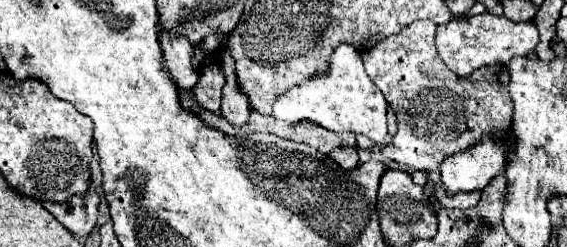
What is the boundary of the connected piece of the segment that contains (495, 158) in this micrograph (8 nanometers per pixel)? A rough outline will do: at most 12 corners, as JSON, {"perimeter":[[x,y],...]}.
{"perimeter":[[485,138],[443,160],[449,196],[483,190],[505,166],[503,142]]}

